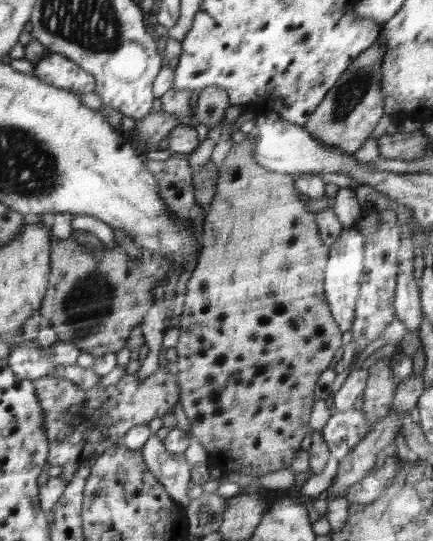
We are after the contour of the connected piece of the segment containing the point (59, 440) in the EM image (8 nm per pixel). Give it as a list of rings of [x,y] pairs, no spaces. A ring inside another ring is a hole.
[[[159,368],[142,383],[136,381],[136,373],[124,375],[115,385],[82,389],[68,379],[54,379],[50,375],[34,380],[36,396],[44,412],[44,432],[48,436],[47,462],[62,467],[58,476],[70,482],[74,472],[88,461],[97,459],[117,443],[134,425],[149,425],[154,418],[162,418],[172,412],[180,401],[177,377],[167,369]]]

